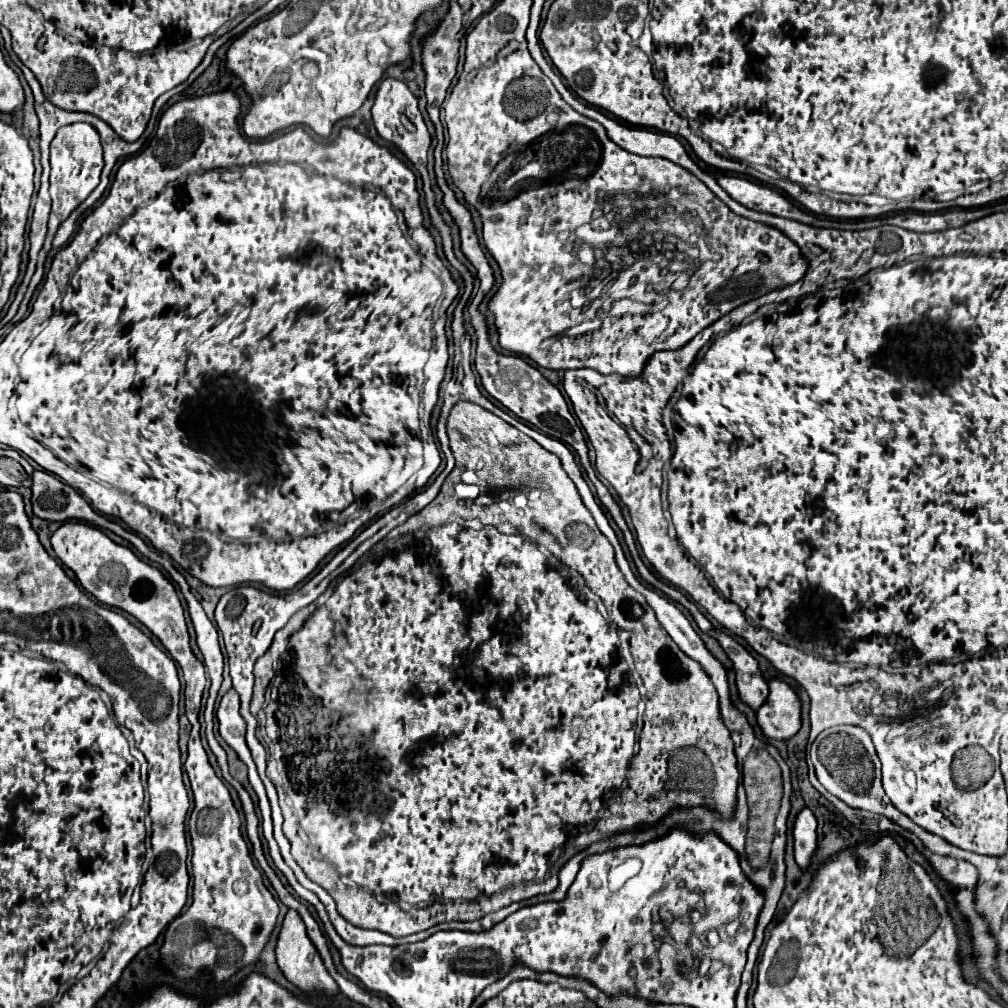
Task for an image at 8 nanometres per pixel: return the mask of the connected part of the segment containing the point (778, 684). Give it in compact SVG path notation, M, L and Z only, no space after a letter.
M783 680L769 682L769 698L757 710L763 734L773 740L789 740L801 730L801 700Z

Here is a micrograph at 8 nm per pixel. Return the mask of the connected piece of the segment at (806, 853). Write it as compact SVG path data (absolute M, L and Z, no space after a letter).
M805 808L797 818L795 818L795 828L793 828L793 838L795 838L795 860L799 868L803 864L811 866L811 858L817 852L817 820L809 808Z

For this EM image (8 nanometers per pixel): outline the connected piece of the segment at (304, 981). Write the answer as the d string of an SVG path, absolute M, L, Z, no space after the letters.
M289 910L283 920L283 926L281 926L281 932L279 932L277 944L275 944L275 954L277 954L277 964L283 970L283 974L287 976L287 980L291 980L301 990L325 990L327 994L337 992L337 984L329 976L319 952L313 948L313 942L309 940L309 936L305 932L303 920L293 910Z

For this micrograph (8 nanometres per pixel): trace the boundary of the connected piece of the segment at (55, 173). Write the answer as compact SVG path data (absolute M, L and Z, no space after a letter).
M77 122L77 124L69 124L69 126L57 130L57 136L51 142L51 174L49 174L51 186L49 186L49 194L51 194L53 206L51 206L51 216L49 216L49 228L47 228L45 248L53 240L59 224L99 184L101 168L103 168L103 148L101 148L101 140L97 136L97 130L91 124Z

